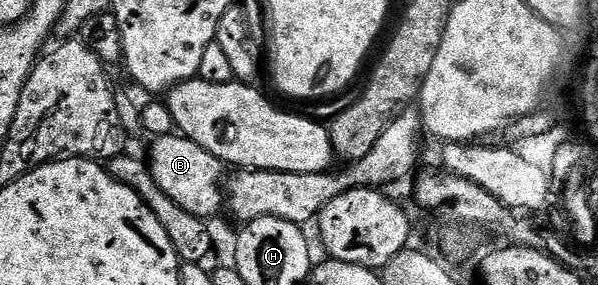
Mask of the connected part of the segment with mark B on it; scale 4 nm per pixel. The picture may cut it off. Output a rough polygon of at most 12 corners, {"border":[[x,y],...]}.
{"border":[[154,137],[155,183],[191,215],[223,209],[223,162],[199,143]]}

